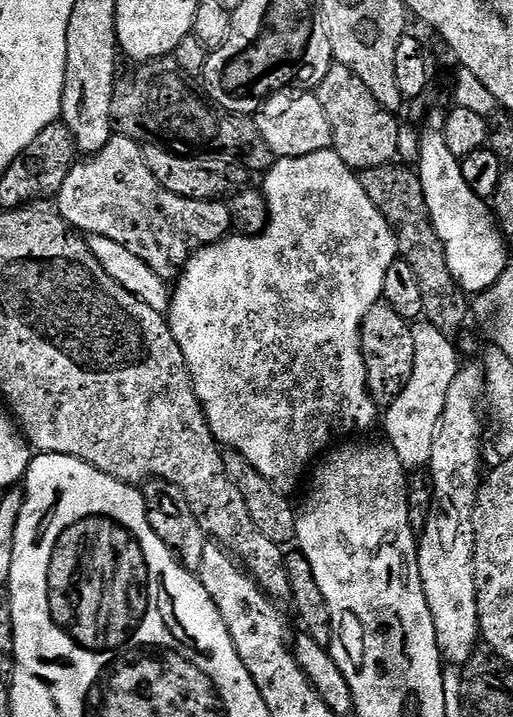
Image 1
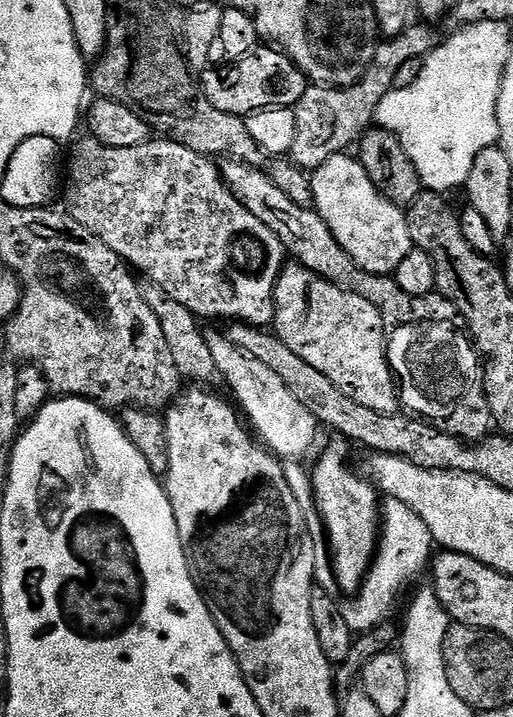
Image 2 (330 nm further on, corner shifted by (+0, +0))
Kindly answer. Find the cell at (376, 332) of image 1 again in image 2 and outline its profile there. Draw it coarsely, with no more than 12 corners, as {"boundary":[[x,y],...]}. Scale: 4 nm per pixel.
{"boundary":[[295,262],[274,335],[346,398],[401,393],[379,309]]}

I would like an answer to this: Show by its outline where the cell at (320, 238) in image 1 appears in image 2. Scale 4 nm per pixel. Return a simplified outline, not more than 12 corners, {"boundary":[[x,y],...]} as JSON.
{"boundary":[[341,154],[311,173],[317,205],[358,267],[395,273],[408,217]]}

